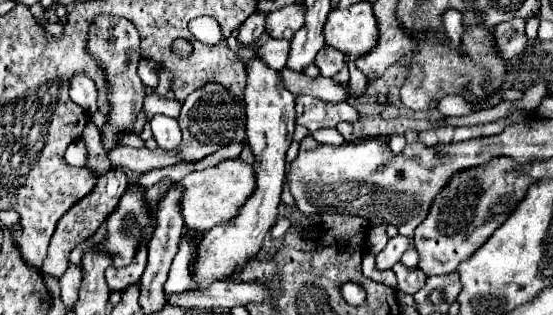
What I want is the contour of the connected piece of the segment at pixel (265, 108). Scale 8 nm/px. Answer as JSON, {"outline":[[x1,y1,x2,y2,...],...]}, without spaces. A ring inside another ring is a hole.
{"outline":[[260,56,252,58,252,64,246,66,246,90,244,90,244,104,246,104,246,140,254,152,254,170,256,170,256,190,248,198,248,202,240,208,240,214,224,222,210,232,204,234,198,254,194,260,192,280,196,288,208,288,216,280,228,280,236,268,244,268,244,264,256,258,258,250,262,248,264,236,276,222,280,194,284,188,284,158,286,150,294,136,296,126,296,112,294,112,294,96,284,88,284,80,280,80,280,72,272,72,260,60]]}

